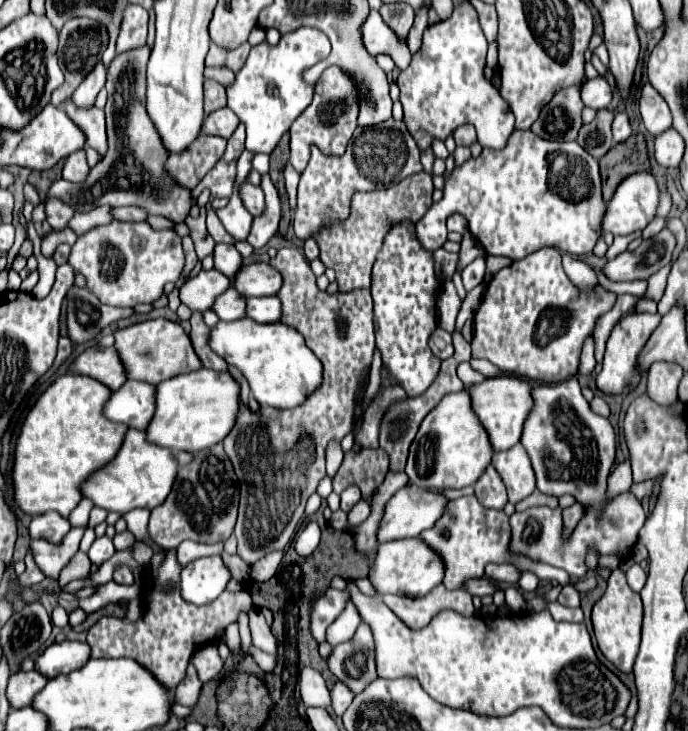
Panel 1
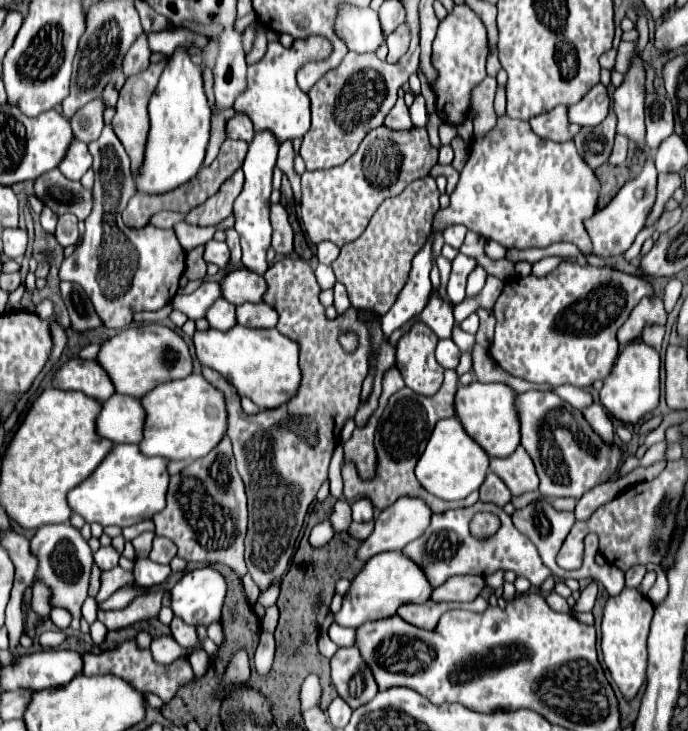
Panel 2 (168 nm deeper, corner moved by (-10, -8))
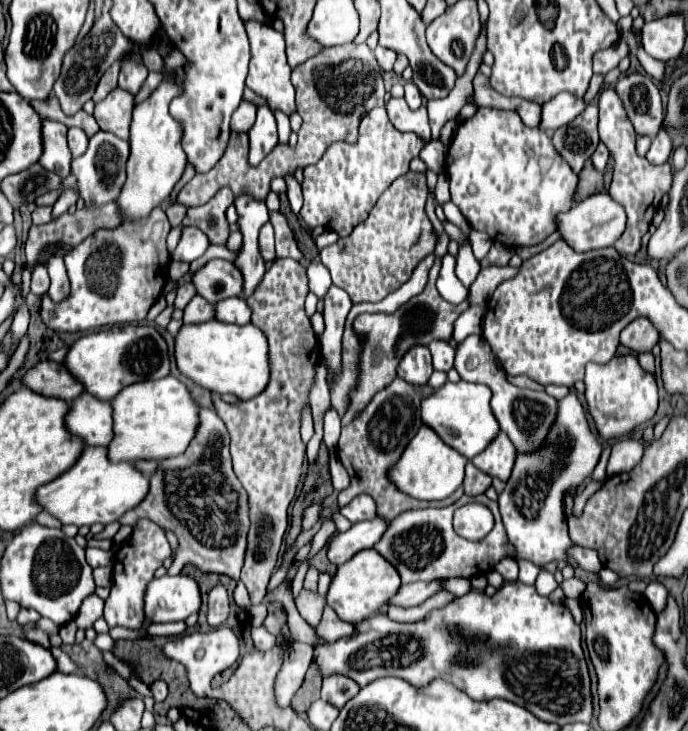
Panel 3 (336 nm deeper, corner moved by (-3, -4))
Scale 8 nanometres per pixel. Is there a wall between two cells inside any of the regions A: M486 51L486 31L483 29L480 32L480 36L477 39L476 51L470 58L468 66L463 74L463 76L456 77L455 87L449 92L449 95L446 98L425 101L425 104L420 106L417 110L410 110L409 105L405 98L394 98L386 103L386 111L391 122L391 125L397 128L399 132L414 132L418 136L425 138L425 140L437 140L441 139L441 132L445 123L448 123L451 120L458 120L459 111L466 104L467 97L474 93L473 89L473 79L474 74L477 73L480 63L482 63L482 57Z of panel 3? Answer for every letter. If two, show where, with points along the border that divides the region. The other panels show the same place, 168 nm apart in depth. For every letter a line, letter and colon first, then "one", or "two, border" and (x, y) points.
A: two, border (425, 104), (430, 125), (430, 139)

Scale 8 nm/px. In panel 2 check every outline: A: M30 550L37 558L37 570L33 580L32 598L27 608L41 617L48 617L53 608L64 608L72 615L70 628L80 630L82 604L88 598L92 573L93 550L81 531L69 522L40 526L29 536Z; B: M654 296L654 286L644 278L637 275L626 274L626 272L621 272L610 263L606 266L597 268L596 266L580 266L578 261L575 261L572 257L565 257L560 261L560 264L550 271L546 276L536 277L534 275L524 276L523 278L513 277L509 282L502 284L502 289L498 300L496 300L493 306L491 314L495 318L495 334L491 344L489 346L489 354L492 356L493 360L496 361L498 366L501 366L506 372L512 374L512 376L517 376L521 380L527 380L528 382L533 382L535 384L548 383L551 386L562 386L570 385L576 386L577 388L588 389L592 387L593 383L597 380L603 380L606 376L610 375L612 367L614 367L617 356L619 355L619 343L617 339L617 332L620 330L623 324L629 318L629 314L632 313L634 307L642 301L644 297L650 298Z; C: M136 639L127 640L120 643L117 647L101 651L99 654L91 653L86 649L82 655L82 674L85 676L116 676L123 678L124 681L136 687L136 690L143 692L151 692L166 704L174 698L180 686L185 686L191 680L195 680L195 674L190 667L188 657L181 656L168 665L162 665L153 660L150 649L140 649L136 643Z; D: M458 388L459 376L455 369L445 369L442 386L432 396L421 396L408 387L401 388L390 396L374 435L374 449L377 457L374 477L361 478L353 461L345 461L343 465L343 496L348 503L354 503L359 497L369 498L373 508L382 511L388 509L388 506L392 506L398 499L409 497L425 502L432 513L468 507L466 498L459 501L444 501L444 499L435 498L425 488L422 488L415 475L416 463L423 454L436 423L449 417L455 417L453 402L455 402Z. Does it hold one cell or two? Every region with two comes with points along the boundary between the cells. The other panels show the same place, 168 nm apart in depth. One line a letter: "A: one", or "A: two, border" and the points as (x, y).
A: two, border (33, 583), (41, 581), (49, 589), (49, 604), (52, 609)
B: one
C: one
D: one

